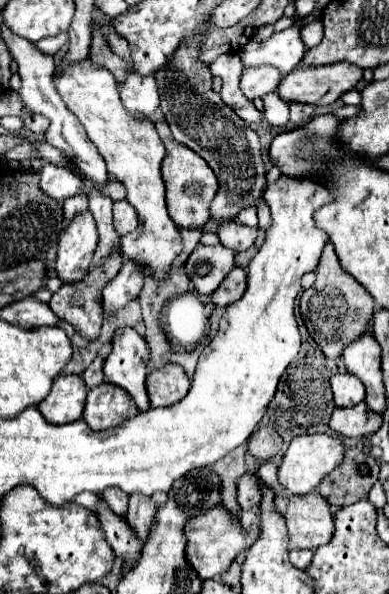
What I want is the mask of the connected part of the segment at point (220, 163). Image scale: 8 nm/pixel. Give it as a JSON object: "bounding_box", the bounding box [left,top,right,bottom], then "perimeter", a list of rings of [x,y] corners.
{"bounding_box":[155,33,265,225],"perimeter":[[[201,33],[189,37],[181,45],[179,53],[171,59],[171,65],[155,73],[155,79],[159,83],[161,111],[171,127],[173,137],[199,153],[219,179],[219,193],[211,203],[211,221],[221,225],[223,221],[235,219],[243,207],[253,205],[255,199],[261,197],[265,185],[265,169],[261,161],[261,143],[255,131],[247,127],[245,121],[239,119],[227,105],[223,105],[217,93],[211,91],[213,77],[209,65],[197,61],[197,49],[201,41]]]}

